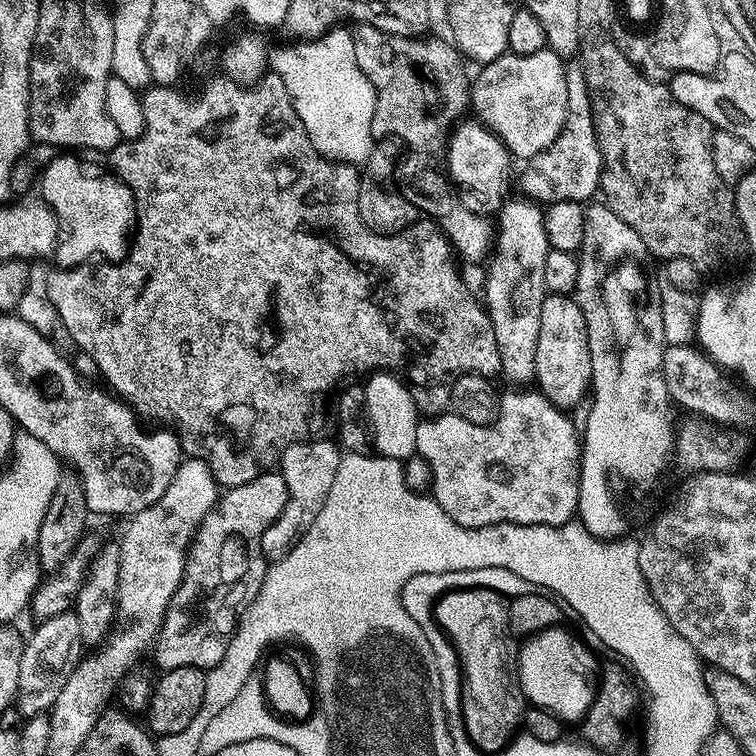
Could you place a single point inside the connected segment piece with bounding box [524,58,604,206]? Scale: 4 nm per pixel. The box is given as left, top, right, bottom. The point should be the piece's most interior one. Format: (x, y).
(570, 169)

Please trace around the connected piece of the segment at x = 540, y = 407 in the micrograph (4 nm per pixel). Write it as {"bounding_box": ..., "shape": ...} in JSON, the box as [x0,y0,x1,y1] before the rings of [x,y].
{"bounding_box":[417,390,582,528],"shape":[[[512,390],[509,396],[505,395],[500,401],[500,417],[495,424],[486,426],[474,426],[455,414],[440,414],[435,418],[424,418],[417,426],[417,448],[418,456],[428,464],[431,472],[430,492],[446,510],[446,514],[456,524],[464,528],[481,528],[491,524],[545,524],[557,528],[559,524],[569,523],[577,515],[578,494],[580,493],[580,449],[582,447],[581,437],[573,424],[573,417],[563,408],[545,398],[544,393],[539,390],[524,392],[528,390]]]}

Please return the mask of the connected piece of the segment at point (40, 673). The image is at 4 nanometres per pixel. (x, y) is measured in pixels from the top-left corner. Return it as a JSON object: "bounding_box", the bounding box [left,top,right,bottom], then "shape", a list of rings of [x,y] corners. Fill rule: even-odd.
{"bounding_box":[18,611,82,714],"shape":[[[75,611],[54,614],[39,621],[40,625],[32,632],[32,637],[27,637],[24,653],[18,666],[18,686],[21,690],[32,688],[32,709],[36,714],[44,714],[52,707],[52,703],[62,694],[62,686],[76,669],[82,659],[82,641],[80,627]]]}

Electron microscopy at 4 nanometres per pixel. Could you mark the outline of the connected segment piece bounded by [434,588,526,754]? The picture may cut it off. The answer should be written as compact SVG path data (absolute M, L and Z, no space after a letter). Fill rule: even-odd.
M457 588L440 597L434 611L436 616L452 616L452 633L447 639L456 650L461 673L468 668L480 668L480 672L484 672L484 688L480 688L480 680L462 680L462 692L467 697L462 715L468 739L481 753L503 753L517 735L526 711L517 676L518 644L508 625L505 597L488 588ZM472 684L476 684L476 688L472 688ZM471 692L476 692L476 699L469 697Z

